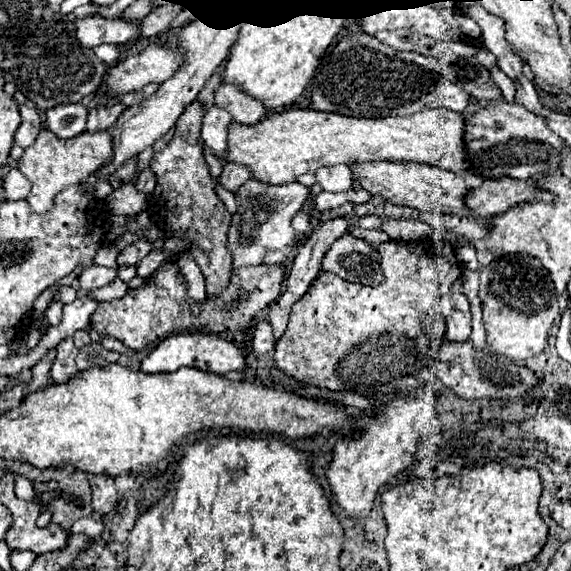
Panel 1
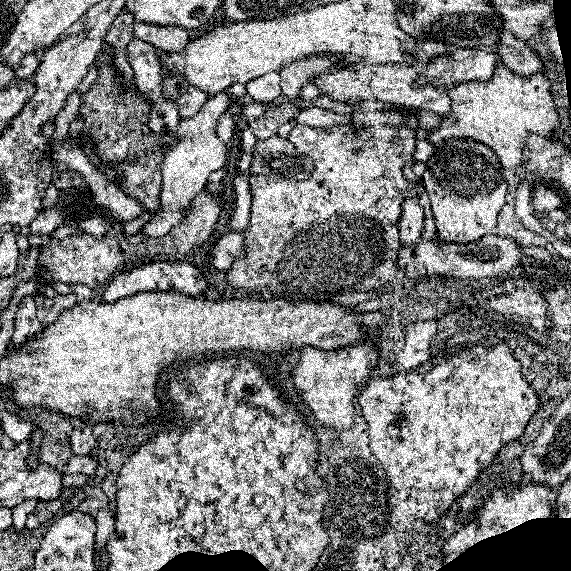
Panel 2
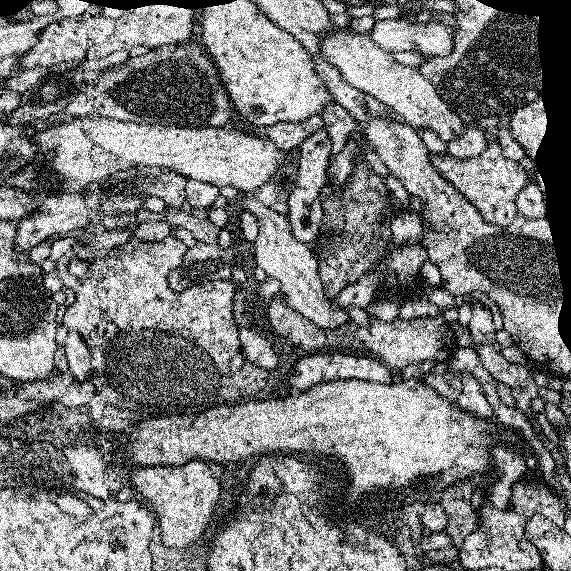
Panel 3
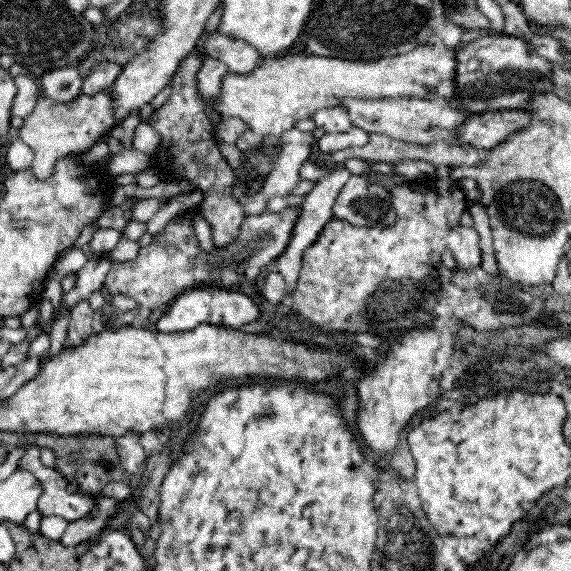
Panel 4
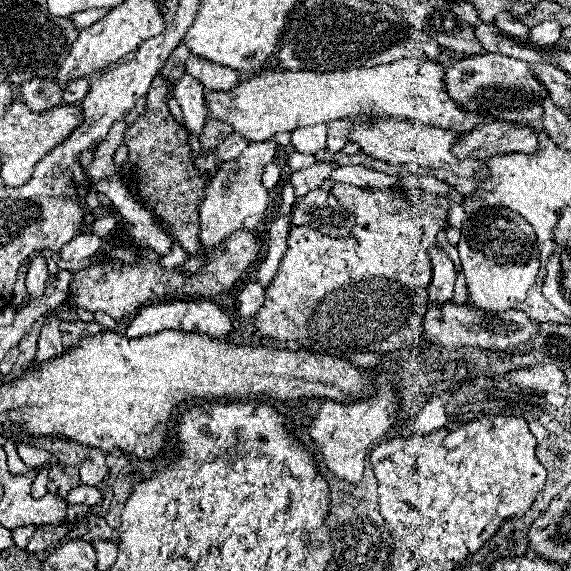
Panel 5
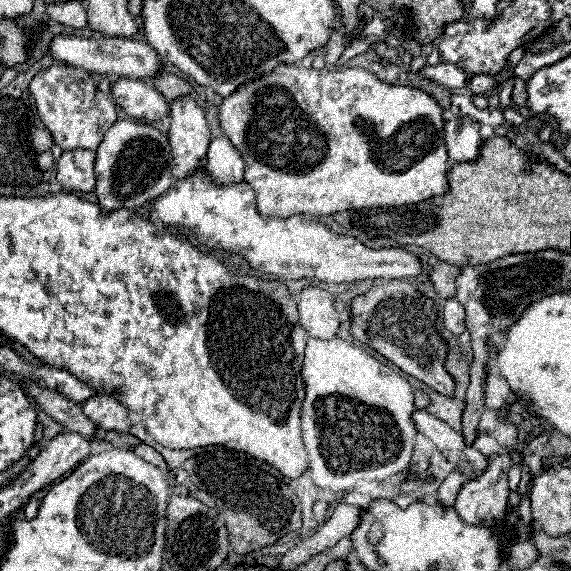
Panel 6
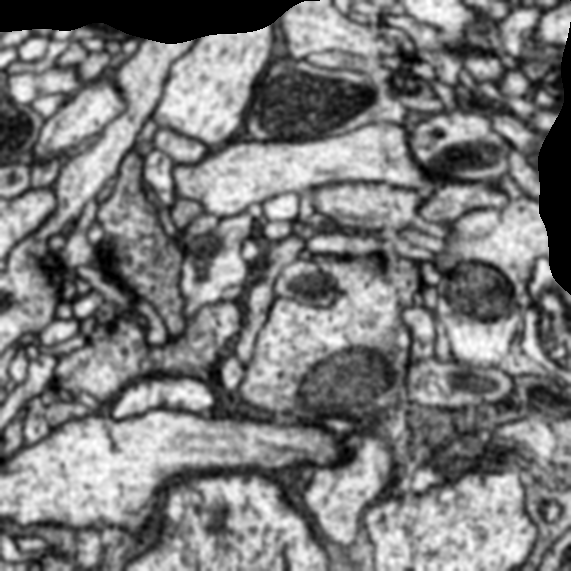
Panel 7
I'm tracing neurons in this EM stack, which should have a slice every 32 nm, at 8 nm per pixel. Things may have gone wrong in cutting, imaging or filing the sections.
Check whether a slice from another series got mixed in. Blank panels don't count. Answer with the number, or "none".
6

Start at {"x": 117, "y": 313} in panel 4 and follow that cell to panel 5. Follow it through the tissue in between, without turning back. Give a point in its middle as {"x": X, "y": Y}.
{"x": 72, "y": 333}

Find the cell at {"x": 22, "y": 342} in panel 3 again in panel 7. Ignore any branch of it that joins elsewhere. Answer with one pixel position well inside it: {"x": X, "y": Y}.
{"x": 477, "y": 306}

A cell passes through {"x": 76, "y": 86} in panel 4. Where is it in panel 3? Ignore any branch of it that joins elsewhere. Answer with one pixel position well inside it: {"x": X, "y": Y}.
{"x": 473, "y": 142}

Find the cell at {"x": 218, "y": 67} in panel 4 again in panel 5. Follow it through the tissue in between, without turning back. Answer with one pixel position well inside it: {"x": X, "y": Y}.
{"x": 191, "y": 96}

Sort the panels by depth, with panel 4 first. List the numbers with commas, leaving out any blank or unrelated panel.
4, 1, 7, 5, 2, 3

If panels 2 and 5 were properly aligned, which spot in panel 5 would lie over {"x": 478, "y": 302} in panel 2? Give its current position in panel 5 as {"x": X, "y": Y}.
{"x": 499, "y": 374}

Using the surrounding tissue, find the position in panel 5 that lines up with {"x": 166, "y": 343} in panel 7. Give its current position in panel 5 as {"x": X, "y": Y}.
{"x": 185, "y": 265}

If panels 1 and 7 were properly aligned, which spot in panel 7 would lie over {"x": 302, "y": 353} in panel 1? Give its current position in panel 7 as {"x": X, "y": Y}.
{"x": 269, "y": 383}

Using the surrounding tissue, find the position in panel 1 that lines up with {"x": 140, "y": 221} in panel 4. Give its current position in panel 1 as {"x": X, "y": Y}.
{"x": 132, "y": 261}

